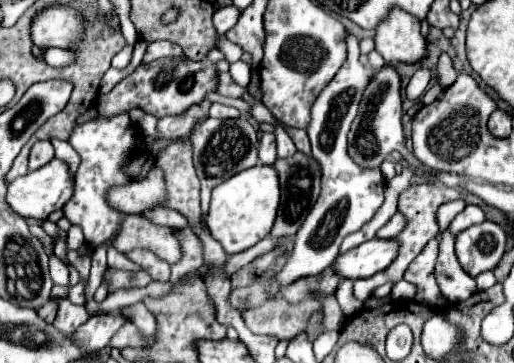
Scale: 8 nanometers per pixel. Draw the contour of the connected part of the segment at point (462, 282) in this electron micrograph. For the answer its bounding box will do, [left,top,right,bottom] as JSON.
[434,230,476,302]

